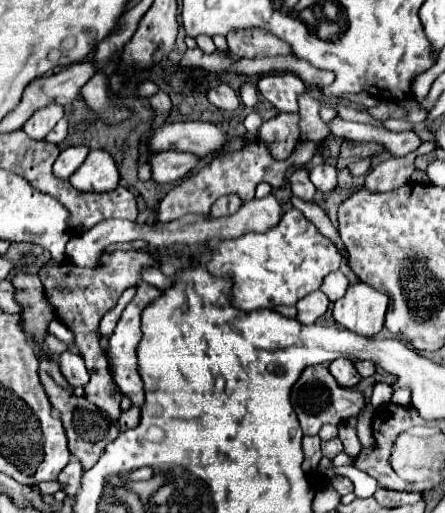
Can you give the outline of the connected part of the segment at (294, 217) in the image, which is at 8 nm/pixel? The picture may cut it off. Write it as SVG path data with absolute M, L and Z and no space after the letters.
M297 209L283 213L275 229L267 233L241 235L239 239L223 241L215 247L207 269L217 277L233 277L233 301L243 311L255 311L277 305L297 305L299 299L319 289L323 277L337 271L341 255L337 247L323 237L317 227Z

